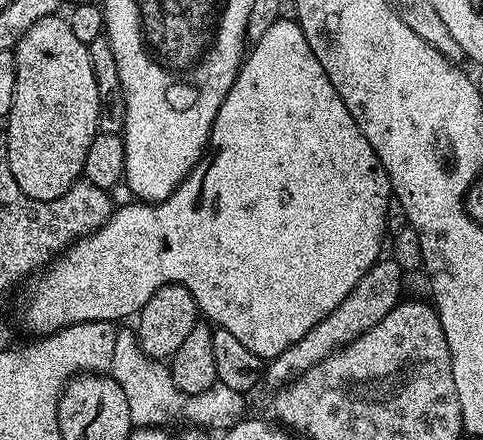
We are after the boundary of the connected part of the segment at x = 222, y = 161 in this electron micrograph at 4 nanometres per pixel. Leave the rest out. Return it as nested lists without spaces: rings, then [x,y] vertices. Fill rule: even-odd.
[[[280,19],[273,23],[273,27],[269,27],[269,31],[265,31],[265,35],[261,35],[261,39],[257,39],[250,46],[249,52],[244,56],[243,64],[239,67],[239,73],[235,77],[233,87],[229,87],[229,95],[225,95],[225,103],[221,103],[221,107],[217,111],[217,119],[213,119],[211,139],[207,146],[206,153],[204,153],[201,160],[191,168],[190,175],[178,185],[173,191],[173,195],[169,195],[158,203],[131,203],[135,205],[123,205],[120,209],[118,206],[118,208],[112,212],[111,218],[108,219],[101,228],[95,230],[90,237],[81,237],[78,241],[68,245],[60,256],[54,258],[51,264],[46,266],[46,268],[34,278],[34,281],[36,281],[35,286],[31,289],[31,298],[23,305],[23,321],[35,332],[35,335],[56,333],[59,329],[75,325],[79,321],[113,321],[119,323],[122,322],[122,317],[134,318],[139,310],[145,307],[145,303],[149,303],[151,296],[153,296],[161,286],[183,285],[193,295],[200,314],[202,314],[212,326],[229,331],[238,342],[242,343],[245,347],[249,347],[249,351],[253,351],[253,355],[264,359],[276,357],[277,355],[281,355],[281,351],[293,347],[293,343],[297,343],[297,339],[301,339],[301,335],[305,335],[305,331],[317,327],[317,323],[321,323],[321,319],[325,319],[325,315],[329,315],[329,311],[333,311],[337,307],[337,303],[341,303],[341,299],[345,299],[345,295],[349,295],[349,291],[353,291],[353,287],[357,287],[357,279],[361,279],[361,275],[365,275],[365,271],[369,271],[369,267],[380,260],[382,253],[379,252],[381,252],[382,249],[384,252],[385,249],[387,208],[389,207],[389,199],[392,196],[391,180],[387,178],[385,167],[381,167],[381,159],[377,159],[377,151],[373,151],[373,147],[369,147],[369,139],[365,139],[365,135],[361,135],[361,127],[357,127],[353,115],[349,115],[349,107],[345,107],[341,95],[337,95],[337,85],[329,83],[329,75],[325,75],[325,67],[321,67],[321,63],[317,63],[317,55],[313,55],[313,51],[307,42],[305,31],[301,31],[299,22],[294,19],[288,19],[288,21],[286,21],[286,19]]]

